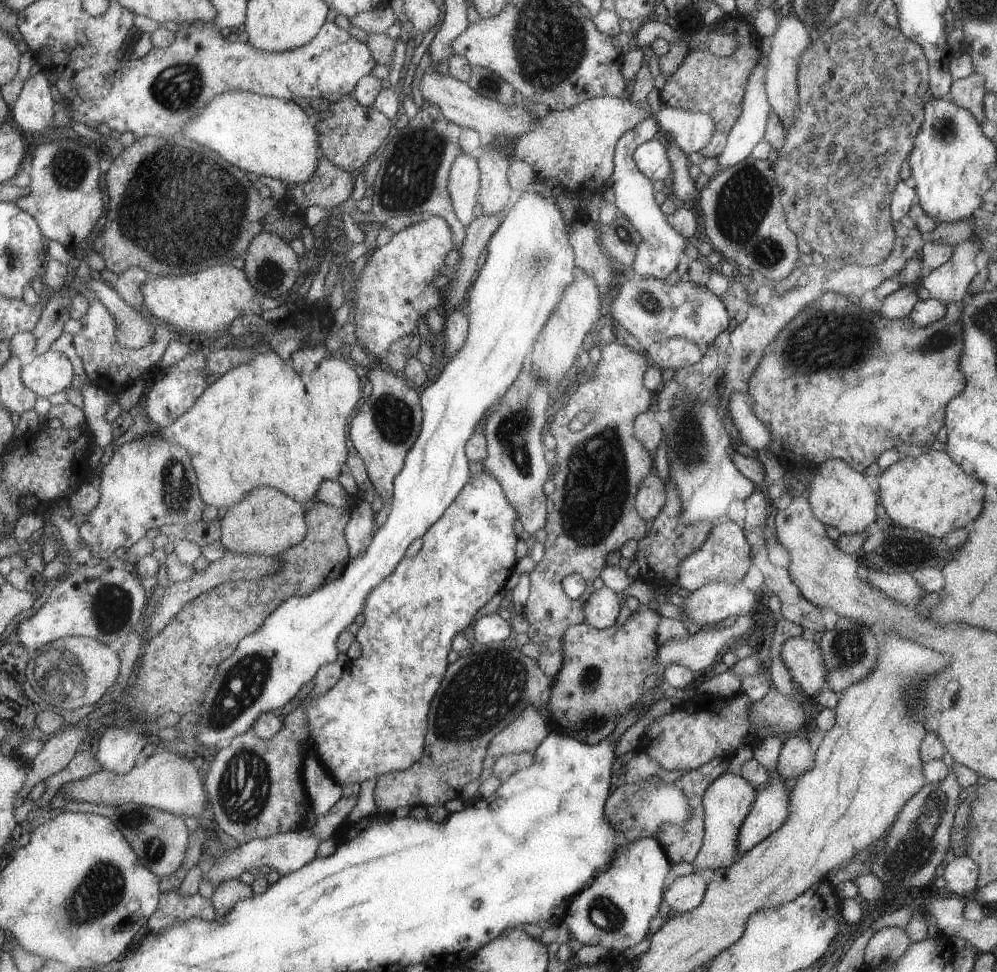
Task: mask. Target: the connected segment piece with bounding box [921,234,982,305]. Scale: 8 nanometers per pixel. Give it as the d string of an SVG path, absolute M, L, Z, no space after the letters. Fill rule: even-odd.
M971 236L959 244L952 245L952 255L947 262L924 274L921 286L929 292L929 299L948 302L959 302L967 295L967 285L977 273L973 258L981 252L979 239Z

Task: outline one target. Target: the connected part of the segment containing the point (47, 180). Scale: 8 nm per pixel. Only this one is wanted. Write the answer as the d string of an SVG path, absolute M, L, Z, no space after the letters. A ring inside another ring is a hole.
M55 140L49 144L37 146L33 153L31 167L31 181L29 183L31 192L16 203L31 216L38 220L43 234L49 240L56 240L63 244L65 248L80 246L81 242L93 232L97 227L97 222L107 208L109 200L105 191L105 173L99 168L101 158L97 152L96 146L87 146L77 140Z

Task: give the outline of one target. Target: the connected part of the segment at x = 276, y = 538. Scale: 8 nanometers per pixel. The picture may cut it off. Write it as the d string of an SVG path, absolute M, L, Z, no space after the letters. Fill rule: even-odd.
M258 486L252 488L237 504L226 509L220 518L220 542L226 551L244 555L278 556L294 547L306 534L307 521L302 503L273 490Z

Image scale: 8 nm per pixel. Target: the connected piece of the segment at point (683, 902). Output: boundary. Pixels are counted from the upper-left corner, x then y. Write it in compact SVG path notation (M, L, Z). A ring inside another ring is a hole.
M698 871L675 877L671 884L662 892L662 900L671 908L674 914L684 913L694 909L702 902L707 883Z

